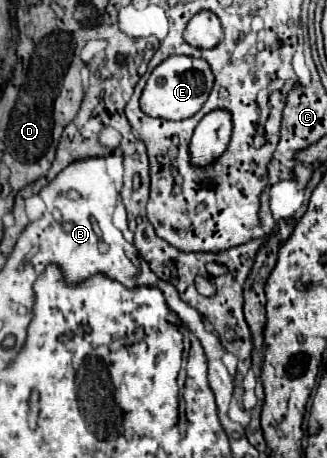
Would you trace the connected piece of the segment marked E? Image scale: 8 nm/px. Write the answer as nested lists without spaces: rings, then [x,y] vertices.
[[[169,56],[163,60],[147,80],[141,94],[141,110],[153,118],[183,120],[199,112],[213,88],[213,72],[207,60],[193,56]]]

